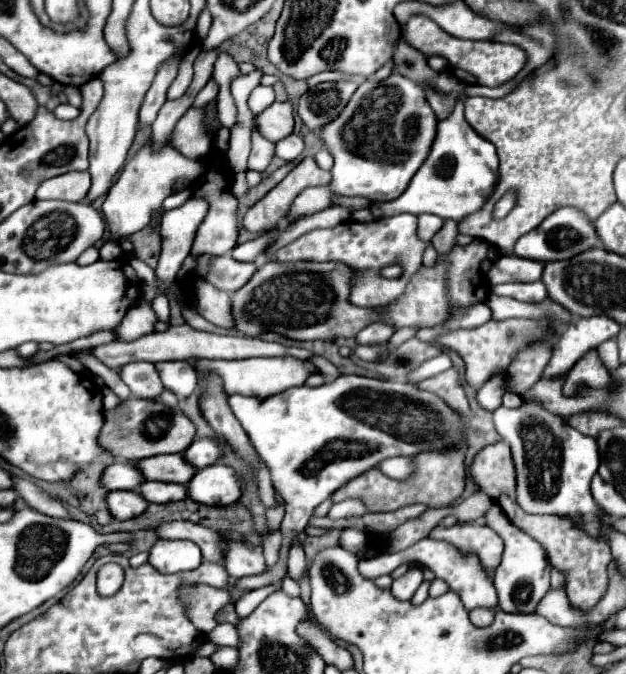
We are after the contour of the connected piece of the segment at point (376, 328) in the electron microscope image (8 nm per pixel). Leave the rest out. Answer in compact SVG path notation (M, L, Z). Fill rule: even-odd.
M375 323L375 325L367 325L363 331L359 331L355 341L357 341L357 345L381 345L381 343L387 343L393 333L395 333L395 329L391 329L389 325Z

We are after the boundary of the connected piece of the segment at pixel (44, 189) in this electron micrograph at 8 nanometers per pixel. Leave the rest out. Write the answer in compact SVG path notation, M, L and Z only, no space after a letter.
M89 171L65 173L43 181L35 193L35 199L63 199L63 201L83 201L89 193L91 177Z

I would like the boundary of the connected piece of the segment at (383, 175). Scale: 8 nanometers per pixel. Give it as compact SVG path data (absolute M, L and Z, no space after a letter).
M393 73L383 81L363 81L339 117L317 131L335 159L331 169L333 181L325 187L303 190L293 201L289 217L297 219L332 207L333 204L322 204L322 191L327 197L359 195L373 203L397 199L427 157L435 137L435 125L437 117L429 107L421 85L415 85L399 73Z

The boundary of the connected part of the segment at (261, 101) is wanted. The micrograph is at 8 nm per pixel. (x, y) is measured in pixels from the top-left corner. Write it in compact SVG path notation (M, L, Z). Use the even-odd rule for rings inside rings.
M257 85L249 97L249 107L253 111L253 115L261 113L267 105L271 105L275 99L275 93L271 87L263 87L263 85Z

